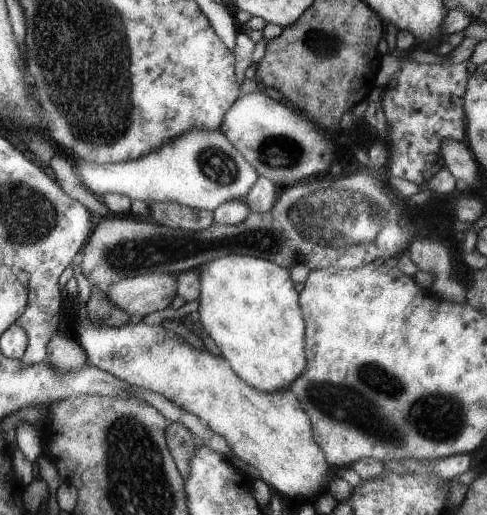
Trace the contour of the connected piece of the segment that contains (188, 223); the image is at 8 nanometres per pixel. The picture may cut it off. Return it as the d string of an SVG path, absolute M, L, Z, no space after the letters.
M175 202L152 203L148 206L152 218L165 227L198 232L215 223L212 212L192 210Z

